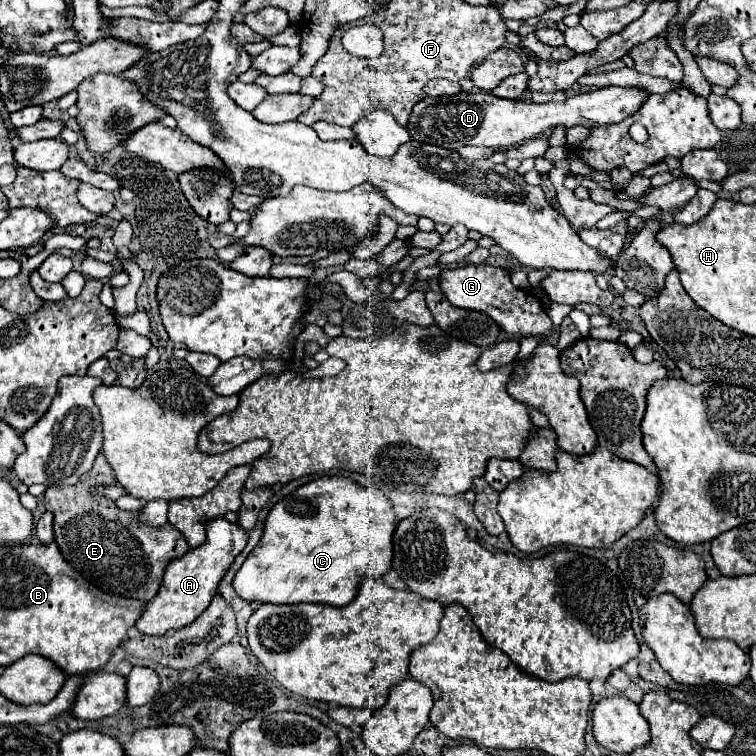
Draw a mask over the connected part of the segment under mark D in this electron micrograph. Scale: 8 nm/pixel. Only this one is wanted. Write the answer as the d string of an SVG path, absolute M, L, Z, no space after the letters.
M606 86L606 88L598 88L598 90L590 90L578 96L568 98L562 104L534 104L530 100L504 100L498 96L492 96L490 92L460 92L456 96L448 96L448 98L424 98L420 100L414 108L412 114L408 118L406 130L410 132L410 136L418 142L424 144L436 144L440 148L446 150L458 150L462 146L488 146L488 148L510 148L510 146L518 146L530 138L536 138L538 134L554 128L554 126L576 126L582 124L586 128L592 126L602 126L602 124L614 124L620 122L628 116L632 116L640 104L644 104L644 100L648 98L650 92L640 92L640 88L618 88L618 86Z

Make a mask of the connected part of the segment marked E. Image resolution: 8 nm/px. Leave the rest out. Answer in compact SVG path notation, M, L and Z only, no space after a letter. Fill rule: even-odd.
M100 452L92 470L82 476L76 486L50 486L46 490L46 510L54 514L56 544L66 562L100 590L150 602L160 588L168 562L184 556L190 550L190 544L172 524L164 524L162 528L136 524L136 520L132 520L136 512L120 510L116 502L90 492L94 486L108 486L112 482L116 482L116 478Z

